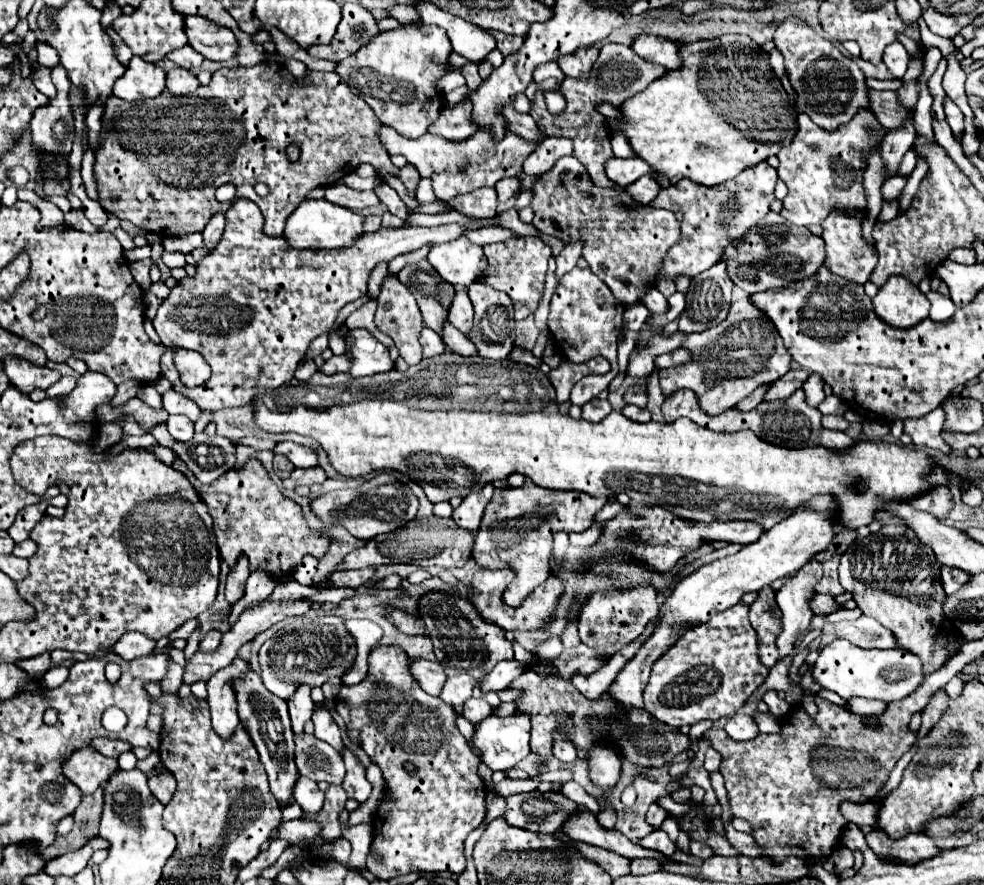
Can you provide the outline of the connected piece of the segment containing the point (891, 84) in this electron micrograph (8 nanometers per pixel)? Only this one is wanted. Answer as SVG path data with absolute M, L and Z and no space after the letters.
M866 78L866 84L869 88L873 88L876 90L896 91L901 87L901 80L878 80L875 78Z

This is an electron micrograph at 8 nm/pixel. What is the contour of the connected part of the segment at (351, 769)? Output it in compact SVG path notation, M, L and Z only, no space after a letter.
M347 748L347 758L345 760L345 768L347 768L347 774L343 778L343 790L347 792L349 798L357 800L359 804L363 804L369 794L371 794L371 784L367 782L365 778L365 768L361 766L361 762L351 754L351 750Z

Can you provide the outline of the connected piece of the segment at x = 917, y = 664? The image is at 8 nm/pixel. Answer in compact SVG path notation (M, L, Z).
M833 640L819 652L819 658L813 666L813 678L827 690L837 692L841 698L873 698L873 700L901 700L907 694L915 692L925 674L921 660L901 648L895 650L859 650L847 640Z

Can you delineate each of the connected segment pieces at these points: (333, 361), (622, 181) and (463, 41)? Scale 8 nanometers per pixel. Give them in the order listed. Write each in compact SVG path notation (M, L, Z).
M331 356L329 360L325 360L325 364L319 368L321 374L337 374L337 372L347 372L347 366L351 362L347 362L347 356Z
M611 158L611 162L607 162L609 180L619 184L621 188L633 184L637 178L645 176L649 170L651 168L641 158L627 158L627 160L625 158Z
M419 2L419 6L415 6L419 16L423 18L423 24L437 24L441 28L447 30L449 34L449 40L453 44L453 50L467 58L469 62L483 62L483 58L487 58L487 54L491 50L495 50L495 38L471 24L471 22L465 22L463 18L455 16L455 14L449 14L449 12L443 12L439 10L437 6L431 6L431 2Z

